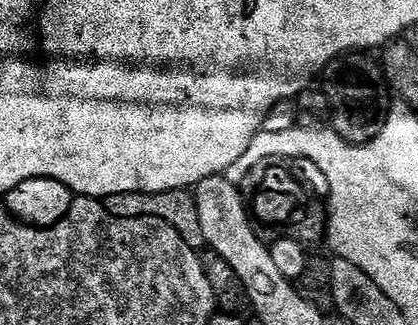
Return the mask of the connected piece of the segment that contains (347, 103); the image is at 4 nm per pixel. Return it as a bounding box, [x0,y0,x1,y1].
[323,54,390,146]

